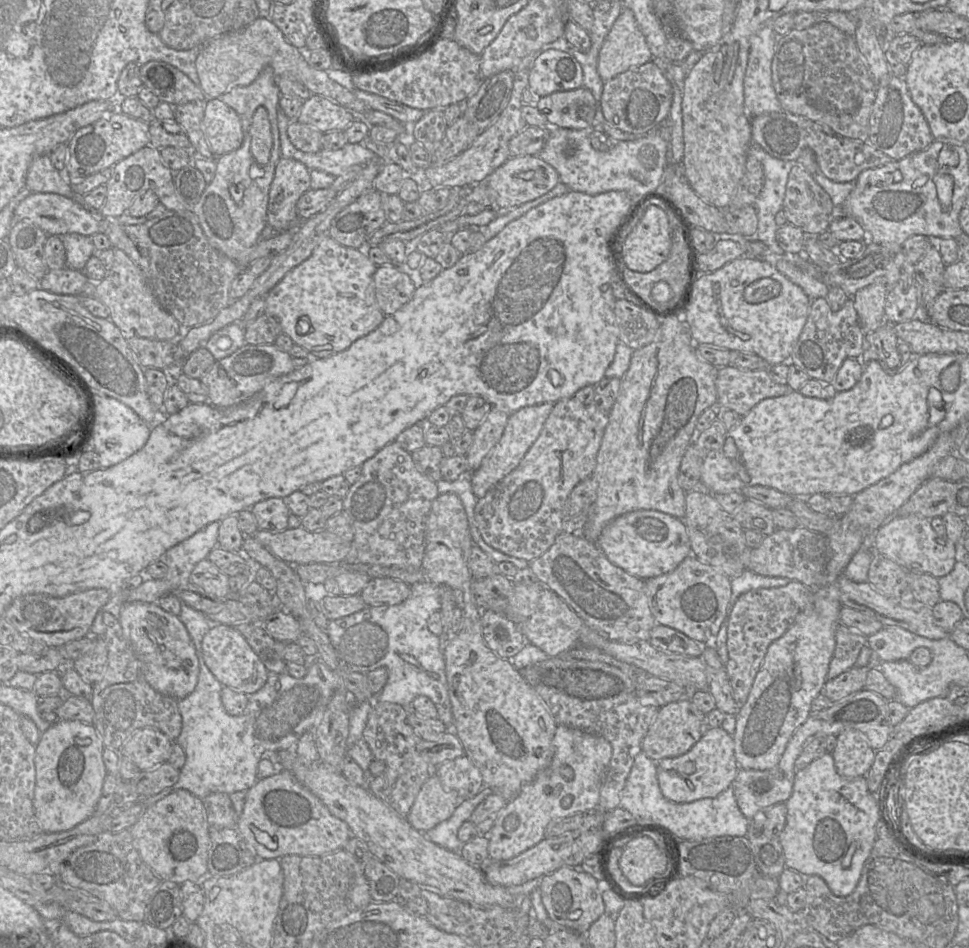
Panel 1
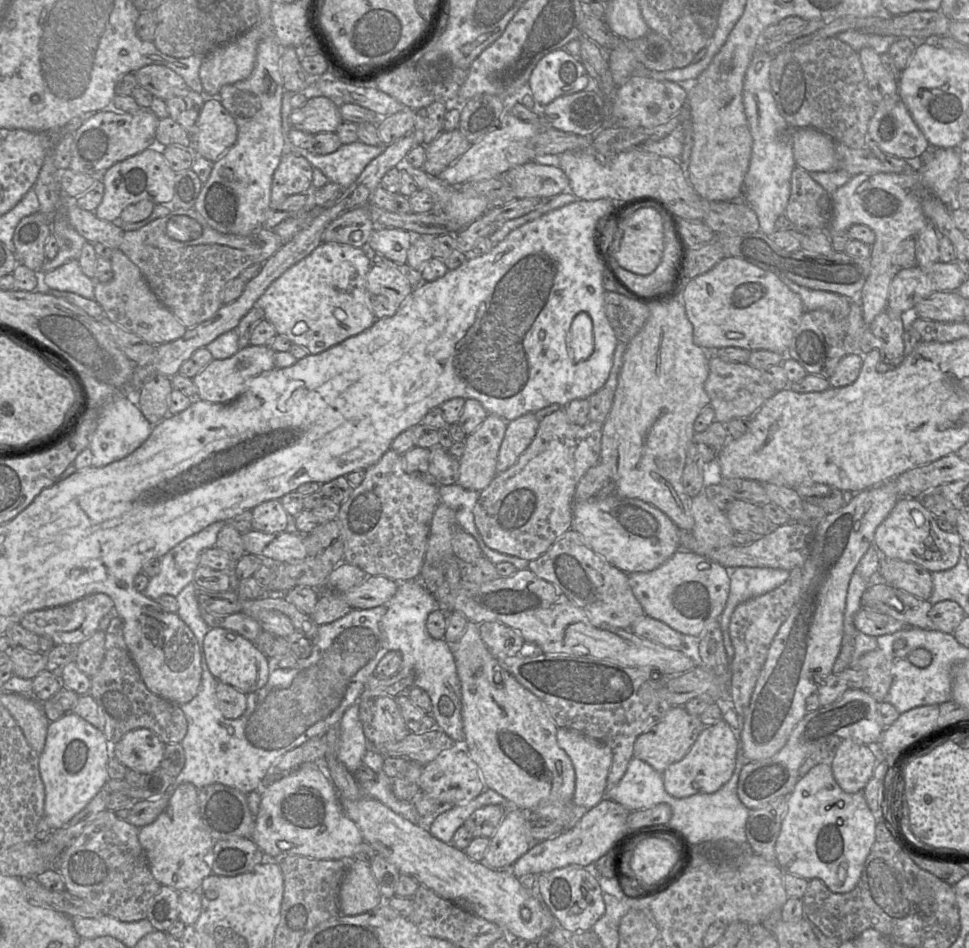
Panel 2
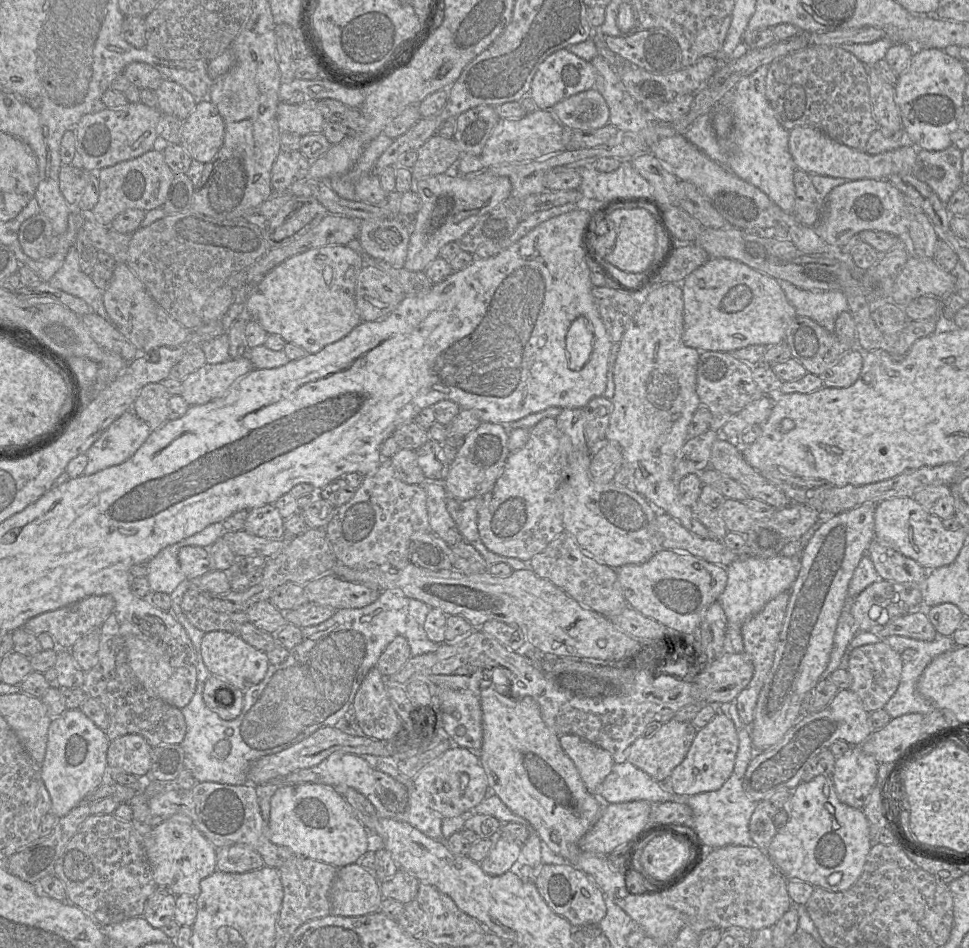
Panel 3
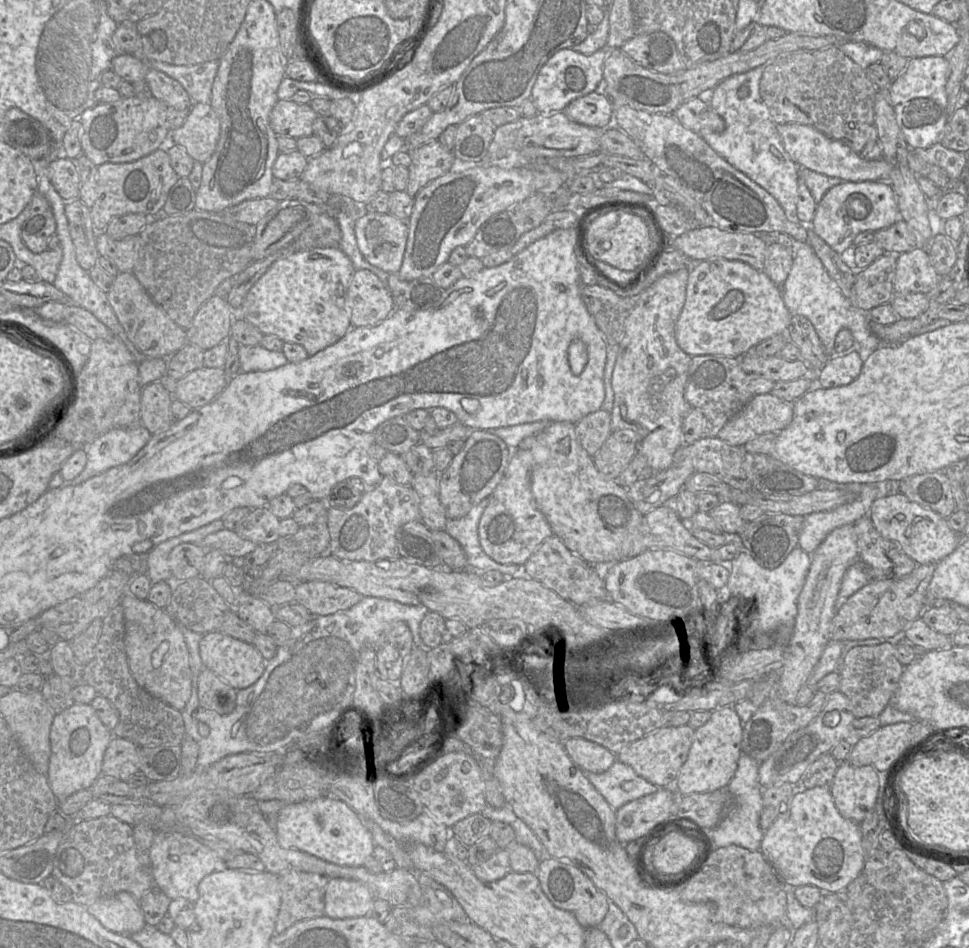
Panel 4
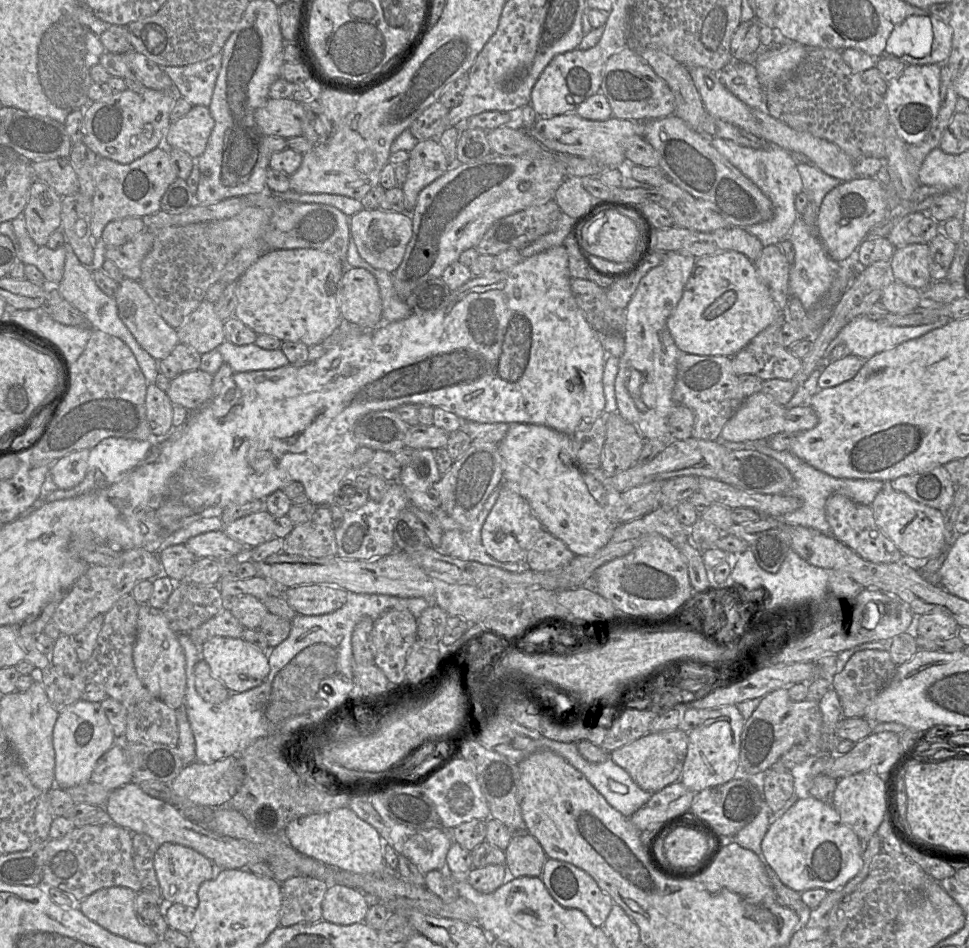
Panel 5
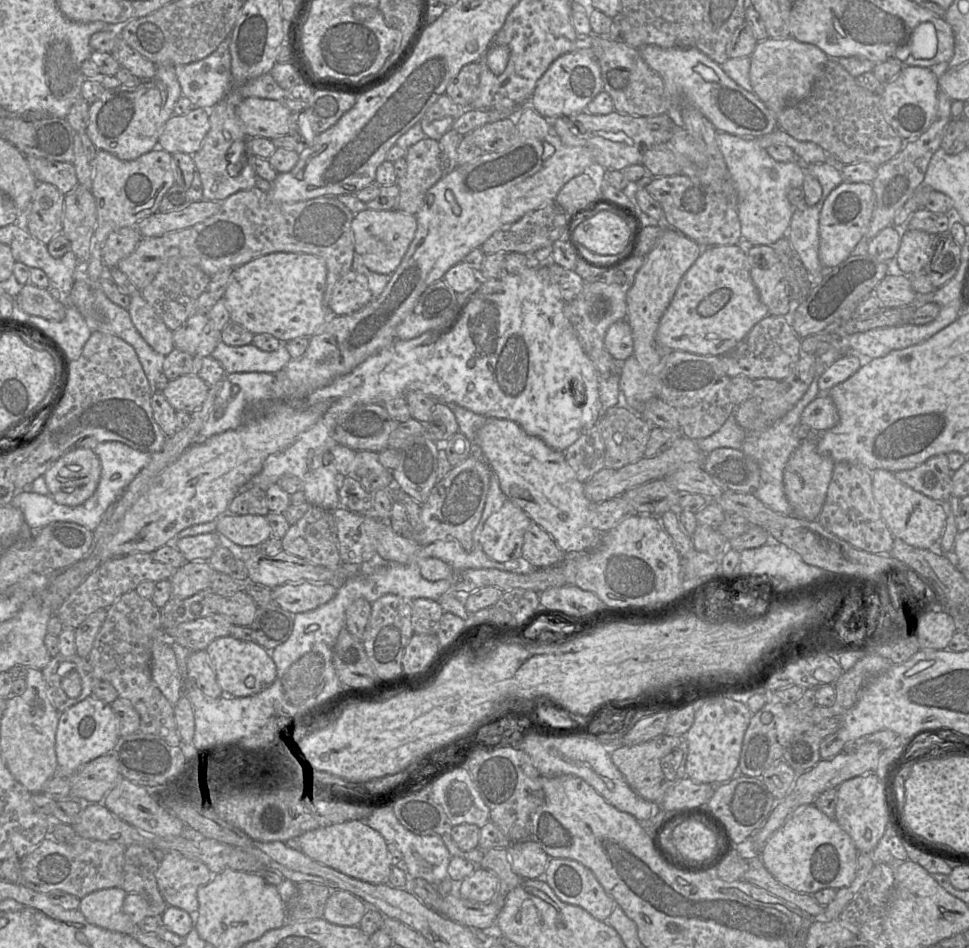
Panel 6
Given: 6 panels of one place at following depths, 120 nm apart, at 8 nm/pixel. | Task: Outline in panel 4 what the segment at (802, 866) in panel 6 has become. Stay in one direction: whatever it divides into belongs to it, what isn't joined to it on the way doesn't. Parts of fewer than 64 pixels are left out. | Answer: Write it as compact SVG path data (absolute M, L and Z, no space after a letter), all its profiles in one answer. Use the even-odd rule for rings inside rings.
M824 786L793 795L789 809L764 832L760 852L786 887L812 885L824 893L847 887L860 874L866 860L860 825L839 813L830 788Z

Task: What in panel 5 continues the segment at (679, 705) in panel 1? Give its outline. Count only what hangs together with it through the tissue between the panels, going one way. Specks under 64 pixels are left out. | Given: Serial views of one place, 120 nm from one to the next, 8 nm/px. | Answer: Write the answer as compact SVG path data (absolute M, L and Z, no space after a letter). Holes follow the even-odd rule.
M680 729L648 732L609 753L612 761L628 772L643 790L654 793L680 779L688 745L688 732Z

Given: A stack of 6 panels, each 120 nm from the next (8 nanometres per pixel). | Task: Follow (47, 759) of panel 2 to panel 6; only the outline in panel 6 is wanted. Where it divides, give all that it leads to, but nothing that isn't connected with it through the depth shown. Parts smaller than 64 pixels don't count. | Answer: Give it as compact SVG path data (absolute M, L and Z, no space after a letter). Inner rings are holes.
M87 697L60 713L55 737L57 773L68 778L90 761L108 754L119 739L119 721L111 707L97 698Z

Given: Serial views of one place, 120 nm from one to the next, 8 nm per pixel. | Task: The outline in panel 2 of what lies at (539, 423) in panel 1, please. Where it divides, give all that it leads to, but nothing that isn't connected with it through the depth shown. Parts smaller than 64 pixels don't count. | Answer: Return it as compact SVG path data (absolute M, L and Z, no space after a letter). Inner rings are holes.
M532 412L507 422L497 456L497 474L511 467L528 448L536 435L539 422L535 413Z

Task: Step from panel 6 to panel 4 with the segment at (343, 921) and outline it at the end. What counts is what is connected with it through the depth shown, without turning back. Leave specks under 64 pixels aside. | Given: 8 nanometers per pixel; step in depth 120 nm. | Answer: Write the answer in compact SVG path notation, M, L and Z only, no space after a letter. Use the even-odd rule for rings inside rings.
M331 878L324 897L325 916L332 919L347 919L368 916L375 897L362 882Z

